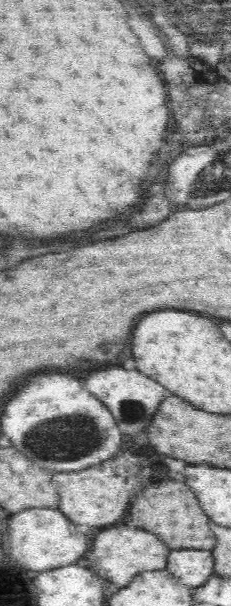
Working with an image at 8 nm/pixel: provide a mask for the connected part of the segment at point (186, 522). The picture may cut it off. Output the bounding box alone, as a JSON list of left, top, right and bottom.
[129,480,215,551]

